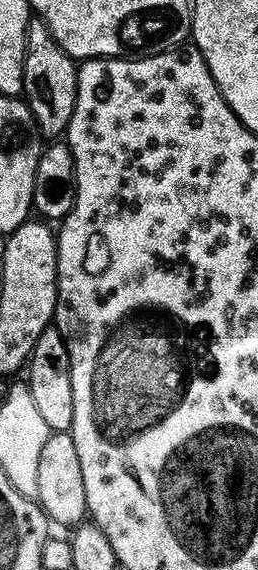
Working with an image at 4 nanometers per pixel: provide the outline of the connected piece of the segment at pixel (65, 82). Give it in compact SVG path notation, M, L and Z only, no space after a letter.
M37 17L31 18L30 27L26 30L22 95L43 136L65 136L66 126L72 121L72 109L76 109L77 88L78 63L68 53L64 53L64 49L60 49L46 23Z

